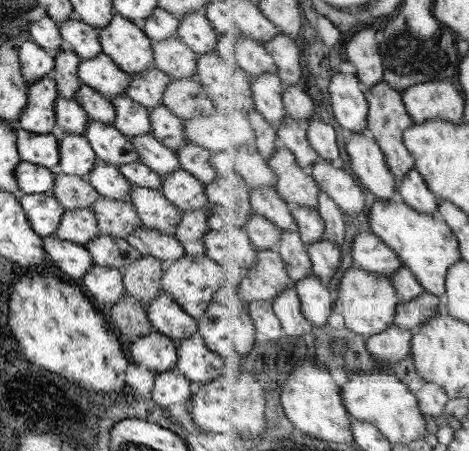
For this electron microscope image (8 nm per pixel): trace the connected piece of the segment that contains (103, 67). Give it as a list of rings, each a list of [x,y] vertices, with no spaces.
[[[102,52],[90,59],[80,59],[77,76],[105,100],[124,94],[129,80],[128,74]]]

